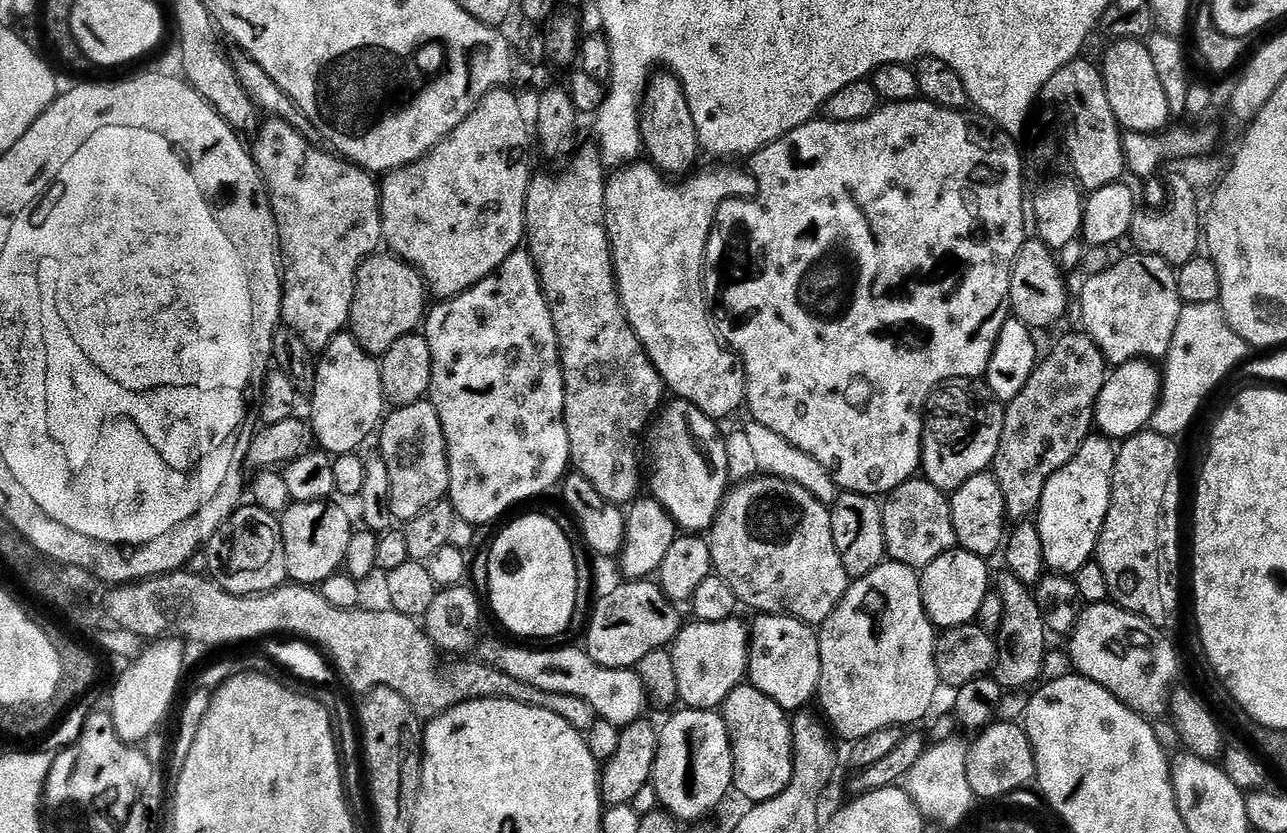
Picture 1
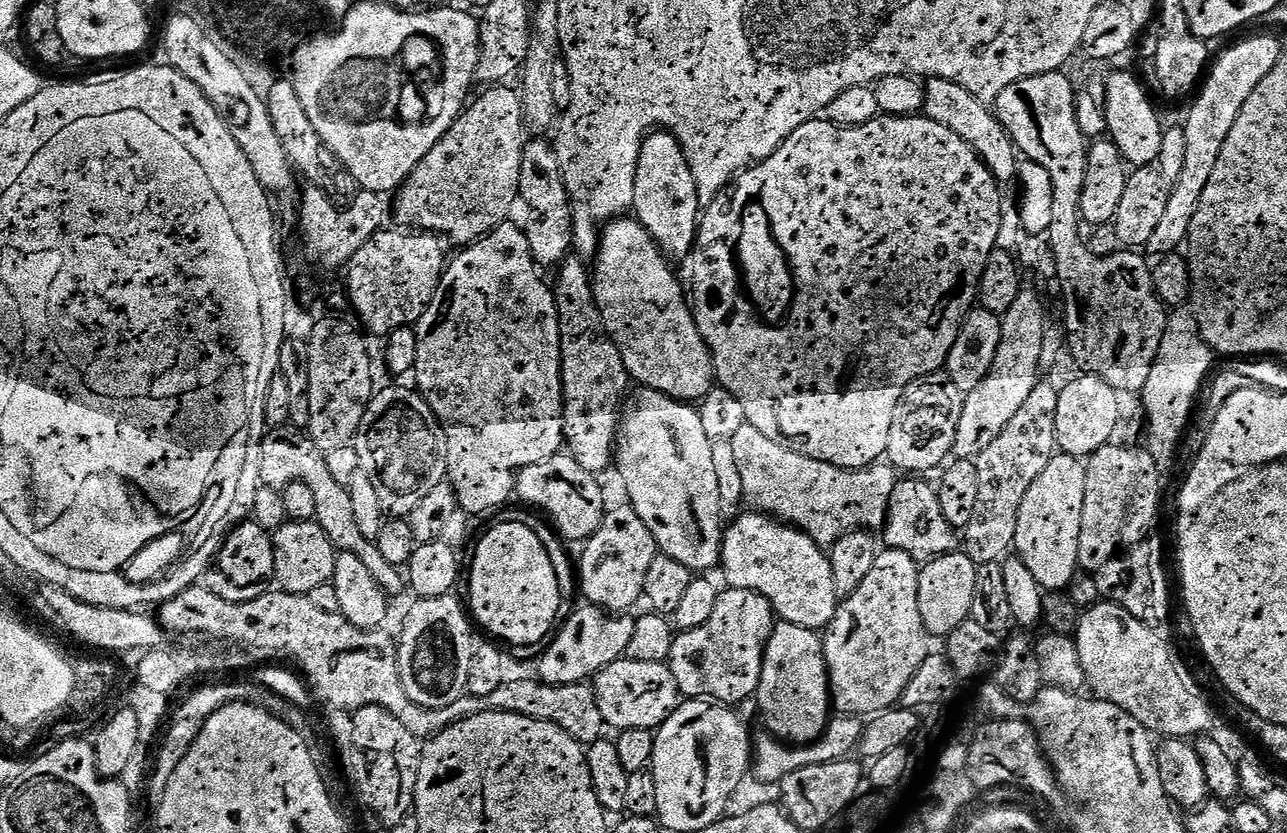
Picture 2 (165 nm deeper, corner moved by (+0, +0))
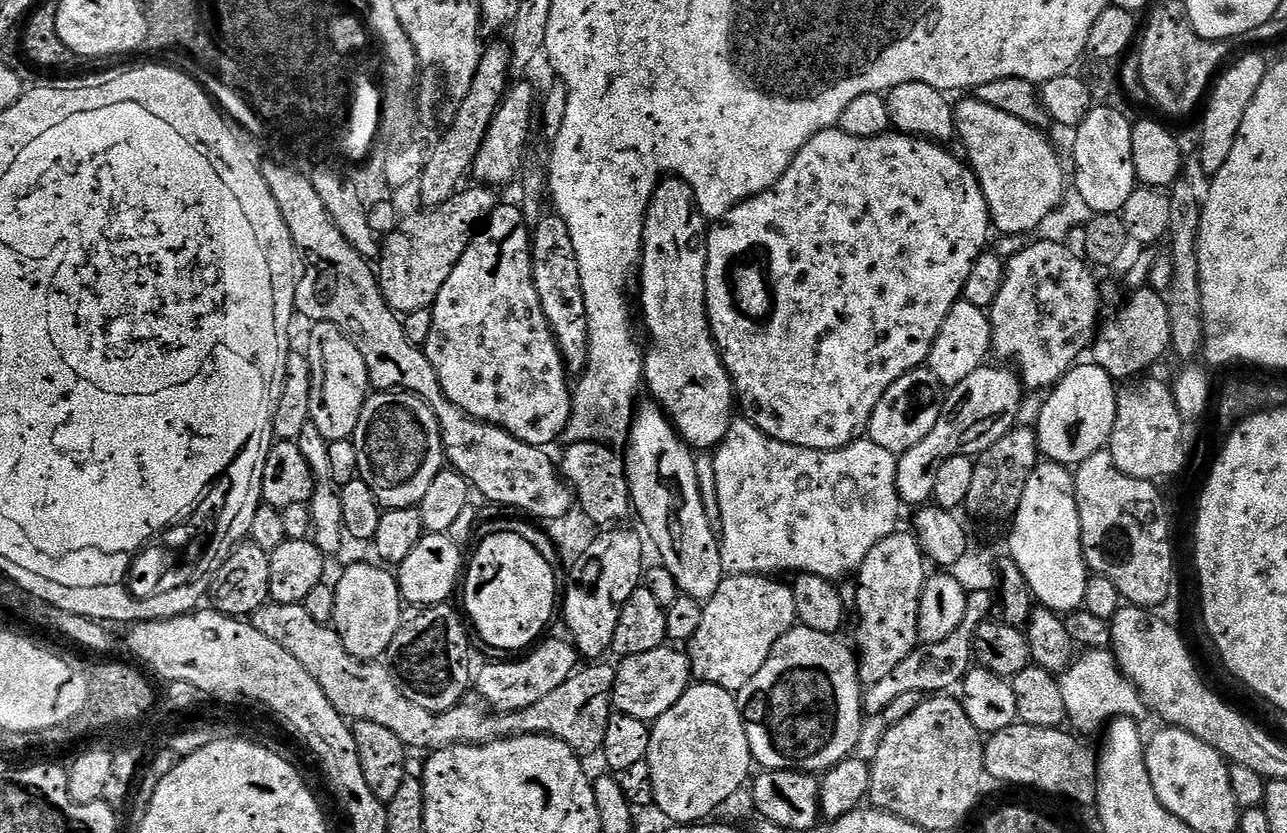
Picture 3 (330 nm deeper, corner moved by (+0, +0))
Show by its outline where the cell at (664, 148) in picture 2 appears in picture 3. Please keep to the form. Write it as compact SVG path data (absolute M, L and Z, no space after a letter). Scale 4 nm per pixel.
M681 178L661 180L656 193L652 195L648 216L644 219L644 247L642 263L638 268L640 292L644 295L644 324L652 335L652 349L647 349L644 357L644 384L652 391L651 397L664 408L689 445L712 450L723 440L734 419L734 381L712 337L712 325L708 323L706 270L709 235L710 221L705 209L700 207L691 185Z

